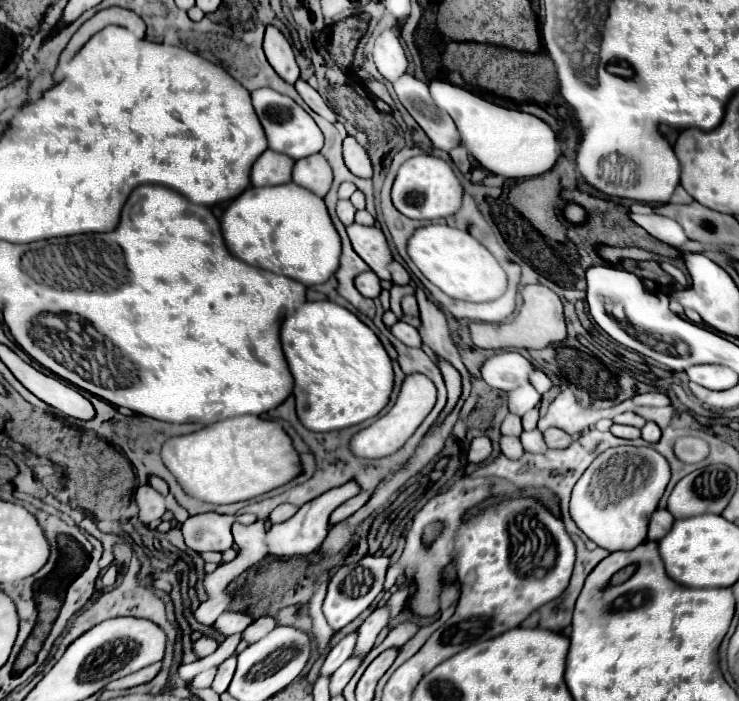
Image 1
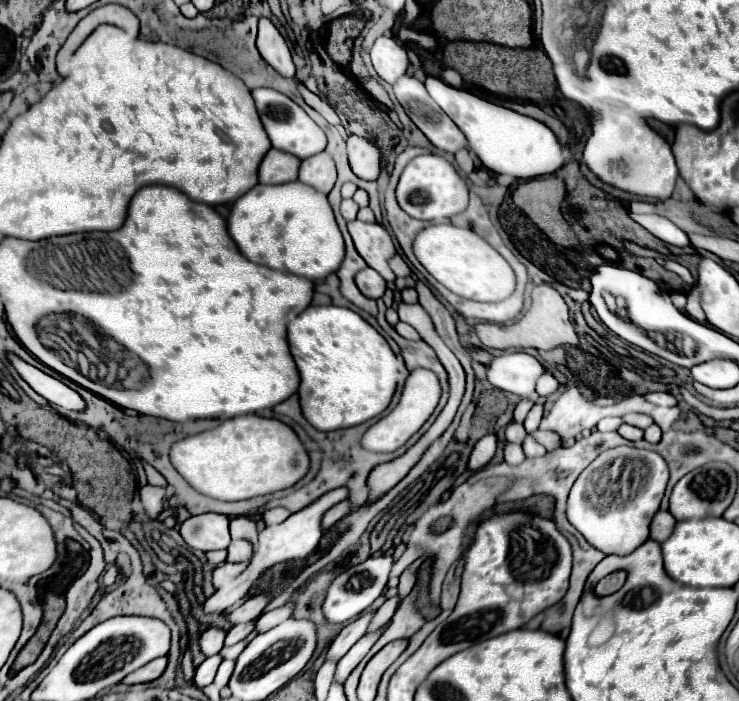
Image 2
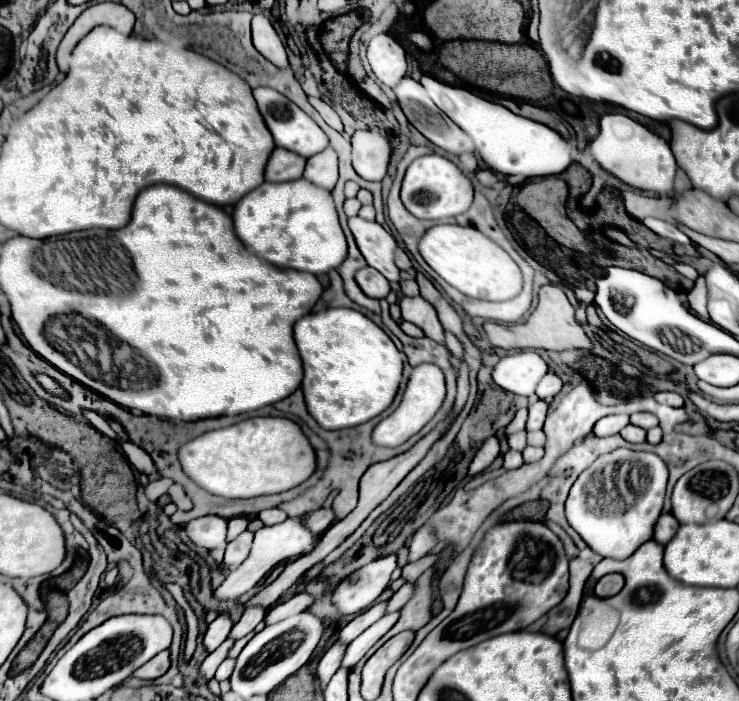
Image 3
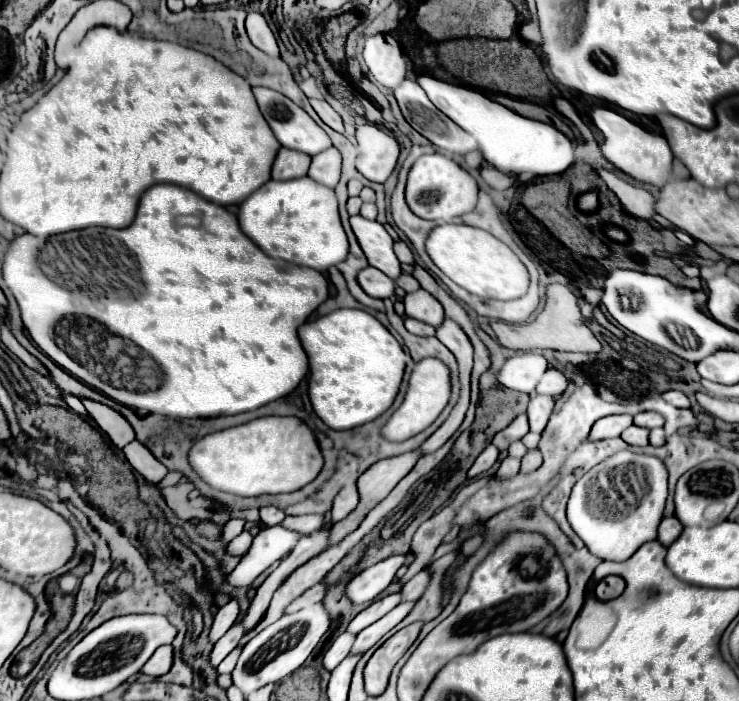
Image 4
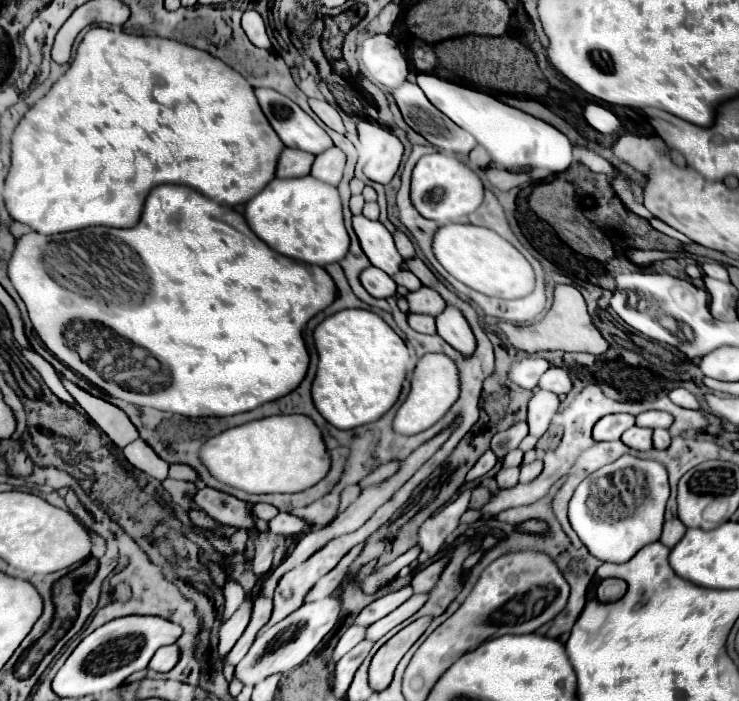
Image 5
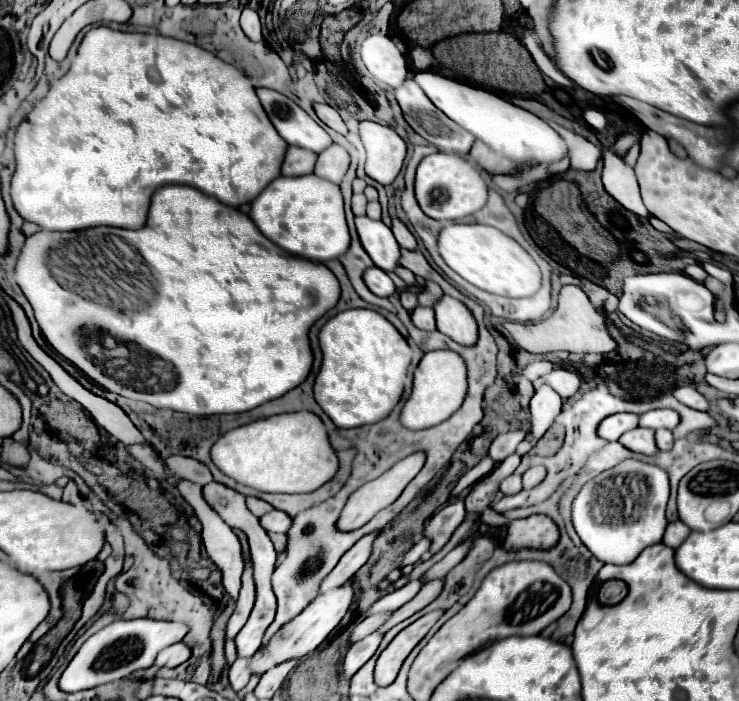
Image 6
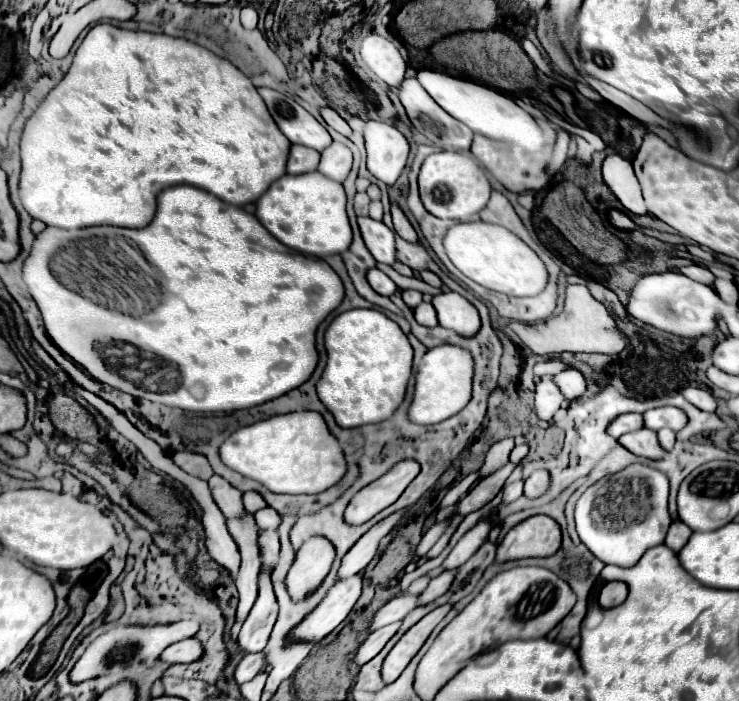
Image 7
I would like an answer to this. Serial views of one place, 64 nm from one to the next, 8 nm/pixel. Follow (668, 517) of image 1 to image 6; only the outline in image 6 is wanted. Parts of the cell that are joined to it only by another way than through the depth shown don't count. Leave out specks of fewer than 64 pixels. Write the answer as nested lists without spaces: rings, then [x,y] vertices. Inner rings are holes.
[[[676,520],[676,522],[670,522],[666,526],[666,532],[664,532],[662,542],[668,544],[670,548],[678,548],[686,540],[688,534],[690,534],[690,528],[686,524],[682,524],[680,520]]]

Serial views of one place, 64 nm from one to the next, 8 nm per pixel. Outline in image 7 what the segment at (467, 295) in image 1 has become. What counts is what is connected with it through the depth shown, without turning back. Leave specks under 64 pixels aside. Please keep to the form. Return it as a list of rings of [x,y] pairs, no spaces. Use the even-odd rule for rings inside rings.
[[[468,222],[468,224],[454,224],[448,228],[444,236],[444,250],[452,264],[470,280],[478,282],[480,286],[508,294],[508,296],[536,296],[544,290],[548,272],[542,260],[510,230],[488,224],[488,222]]]

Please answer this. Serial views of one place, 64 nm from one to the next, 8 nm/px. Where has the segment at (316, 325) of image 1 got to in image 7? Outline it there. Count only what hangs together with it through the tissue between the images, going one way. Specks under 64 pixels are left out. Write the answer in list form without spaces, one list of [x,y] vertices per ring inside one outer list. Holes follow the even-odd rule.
[[[348,310],[330,322],[324,332],[324,346],[328,352],[328,362],[320,382],[316,384],[316,392],[320,402],[332,412],[336,424],[340,428],[356,428],[390,418],[404,400],[406,382],[412,372],[412,346],[398,324],[380,310]]]

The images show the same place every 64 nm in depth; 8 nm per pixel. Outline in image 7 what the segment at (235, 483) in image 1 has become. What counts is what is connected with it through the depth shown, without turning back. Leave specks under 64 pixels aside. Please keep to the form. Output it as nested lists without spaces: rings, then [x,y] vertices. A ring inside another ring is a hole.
[[[310,410],[272,416],[244,426],[224,440],[218,454],[230,470],[280,494],[318,494],[334,486],[346,472],[338,440],[330,434],[324,418]]]

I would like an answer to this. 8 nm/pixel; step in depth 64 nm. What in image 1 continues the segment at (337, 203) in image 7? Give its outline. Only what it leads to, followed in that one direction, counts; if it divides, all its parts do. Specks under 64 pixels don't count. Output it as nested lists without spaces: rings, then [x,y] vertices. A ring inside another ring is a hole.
[[[294,182],[244,190],[222,214],[220,228],[232,256],[254,268],[292,278],[306,288],[324,284],[338,268],[340,236],[324,200]]]

